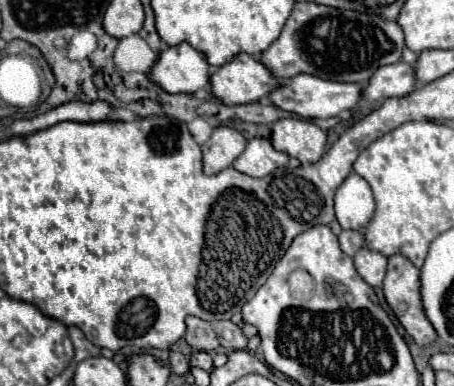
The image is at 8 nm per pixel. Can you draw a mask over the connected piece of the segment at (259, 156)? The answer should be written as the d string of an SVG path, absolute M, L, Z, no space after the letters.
M252 139L248 141L244 153L232 163L232 167L250 177L266 177L274 169L288 165L288 159L290 157L276 151L268 139Z

